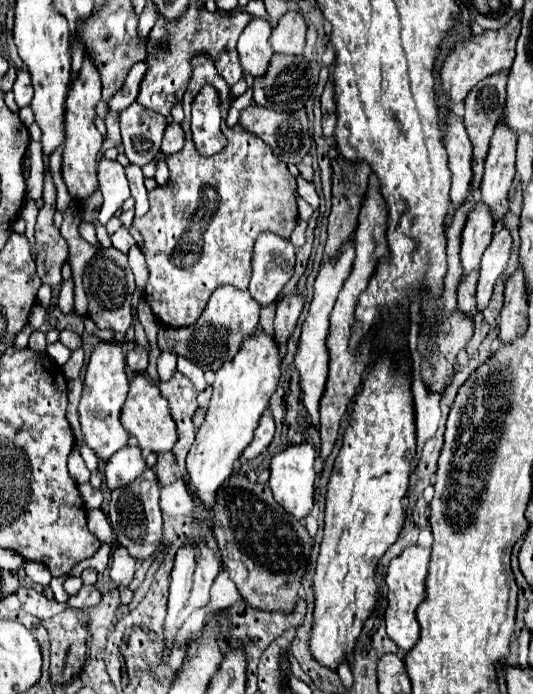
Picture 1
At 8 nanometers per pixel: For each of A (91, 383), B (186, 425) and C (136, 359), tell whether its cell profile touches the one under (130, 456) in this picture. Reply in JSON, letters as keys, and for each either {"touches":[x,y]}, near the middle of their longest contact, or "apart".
{"A":{"touches":[114,453]},"B":"apart","C":"apart"}

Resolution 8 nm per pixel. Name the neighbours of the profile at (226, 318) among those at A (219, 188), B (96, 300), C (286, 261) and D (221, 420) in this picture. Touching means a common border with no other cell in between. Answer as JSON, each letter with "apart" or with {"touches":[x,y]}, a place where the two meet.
{"A":{"touches":[205,306]},"B":"apart","C":{"touches":[253,298]},"D":{"touches":[237,351]}}

